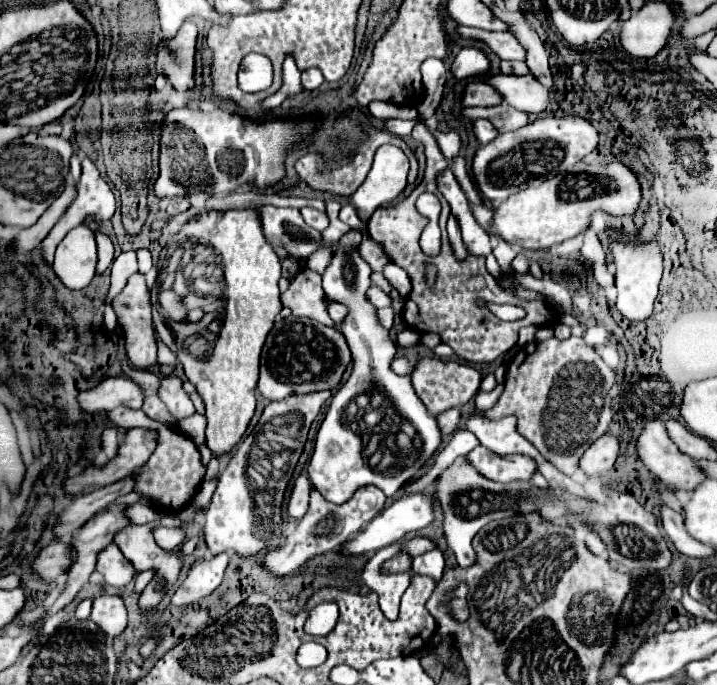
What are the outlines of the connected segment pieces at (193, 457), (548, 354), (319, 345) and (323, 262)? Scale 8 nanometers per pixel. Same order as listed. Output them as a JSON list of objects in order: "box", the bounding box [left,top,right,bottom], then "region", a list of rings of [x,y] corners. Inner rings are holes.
[{"box":[107,407,207,513],"region":[[[119,407],[107,413],[107,421],[113,427],[121,427],[121,429],[133,429],[133,427],[143,427],[143,429],[151,429],[155,431],[157,437],[157,447],[155,453],[149,457],[149,461],[145,465],[141,465],[131,477],[135,481],[133,491],[139,493],[141,497],[147,497],[149,501],[155,503],[157,509],[161,511],[169,511],[169,513],[177,513],[181,509],[185,509],[193,495],[199,491],[199,485],[207,473],[205,463],[201,461],[201,453],[195,447],[195,443],[183,435],[179,429],[173,429],[165,423],[159,423],[151,417],[147,417],[141,409],[127,409],[127,407]]]},{"box":[483,337,615,475],"region":[[[555,337],[547,341],[533,341],[517,349],[517,355],[507,365],[505,391],[501,399],[493,409],[485,411],[483,415],[495,417],[495,419],[507,413],[515,415],[519,433],[531,445],[535,445],[537,451],[549,463],[553,463],[561,473],[573,475],[577,471],[577,463],[583,451],[607,431],[613,419],[611,395],[609,395],[609,389],[613,387],[613,383],[615,383],[615,371],[609,365],[605,365],[603,359],[589,345],[585,345],[581,337],[569,337],[567,341],[559,341]]]},{"box":[259,317,351,401],"region":[[[279,317],[263,345],[259,393],[269,401],[281,401],[295,393],[335,389],[341,383],[349,363],[351,351],[341,331],[321,325],[309,317]]]},{"box":[307,247,331,273],"region":[[[319,247],[315,253],[311,253],[311,257],[307,259],[307,267],[315,269],[317,273],[323,273],[323,269],[327,267],[327,261],[331,259],[331,251],[329,247]]]}]

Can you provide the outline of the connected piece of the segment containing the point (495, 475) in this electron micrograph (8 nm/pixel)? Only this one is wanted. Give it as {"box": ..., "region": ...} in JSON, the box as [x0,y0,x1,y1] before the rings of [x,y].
{"box":[467,445,535,481],"region":[[[483,445],[475,447],[467,455],[467,459],[479,469],[479,473],[493,481],[515,481],[515,479],[529,481],[535,471],[535,461],[531,461],[529,457],[523,455],[501,457]]]}

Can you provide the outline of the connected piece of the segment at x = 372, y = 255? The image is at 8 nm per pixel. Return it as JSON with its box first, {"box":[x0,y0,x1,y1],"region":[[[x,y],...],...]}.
{"box":[359,235,391,271],"region":[[[363,235],[363,241],[361,241],[359,251],[363,253],[363,259],[371,265],[373,271],[381,271],[383,265],[387,265],[387,263],[391,261],[391,259],[387,257],[387,253],[383,253],[381,245],[375,243],[375,241],[371,241],[371,237],[367,237],[367,235]]]}

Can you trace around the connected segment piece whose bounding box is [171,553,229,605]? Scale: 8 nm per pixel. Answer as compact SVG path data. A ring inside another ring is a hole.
M219 553L217 557L211 557L211 559L197 559L191 565L185 581L171 595L171 603L189 605L189 603L213 593L219 587L219 583L223 581L227 561L229 561L227 553Z

